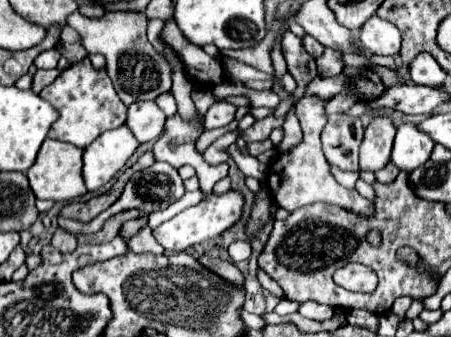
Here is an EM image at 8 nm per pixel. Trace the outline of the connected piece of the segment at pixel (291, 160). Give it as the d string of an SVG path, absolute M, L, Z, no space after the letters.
M301 98L297 102L297 118L301 122L303 128L303 142L299 146L295 146L293 150L281 154L275 164L269 166L267 172L267 186L271 190L271 198L277 202L277 206L293 212L299 210L303 206L315 204L315 202L323 202L323 204L331 204L331 206L339 206L345 208L353 214L357 214L359 218L373 218L375 216L375 206L373 202L369 202L367 198L363 198L357 190L347 190L343 188L335 176L331 174L331 166L327 164L323 152L321 152L321 130L327 124L327 116L323 114L323 106L325 102L319 98Z

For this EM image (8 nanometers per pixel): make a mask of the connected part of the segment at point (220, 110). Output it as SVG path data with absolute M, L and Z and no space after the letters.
M215 102L207 114L205 114L205 126L207 130L213 130L213 128L223 128L227 126L231 120L235 118L235 106L227 104L227 102Z

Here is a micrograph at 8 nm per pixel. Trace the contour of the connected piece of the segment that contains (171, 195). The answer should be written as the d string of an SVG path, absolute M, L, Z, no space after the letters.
M155 162L153 166L149 166L147 170L141 170L137 172L127 184L125 184L125 190L123 194L119 196L119 200L109 206L105 212L101 212L95 220L91 220L89 224L77 224L75 220L65 220L65 218L59 218L59 228L63 228L65 232L73 234L73 236L79 236L79 234L95 234L103 228L105 220L111 218L113 214L119 214L123 210L141 210L145 214L151 214L151 212L159 212L159 210L165 210L169 204L173 204L175 200L179 200L181 196L185 194L185 184L181 180L181 176L177 174L177 170L171 166L171 164L165 164L165 162Z

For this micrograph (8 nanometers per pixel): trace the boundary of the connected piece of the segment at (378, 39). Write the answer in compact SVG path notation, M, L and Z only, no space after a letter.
M371 16L361 26L359 40L365 50L377 56L395 56L401 48L401 32L379 16Z

